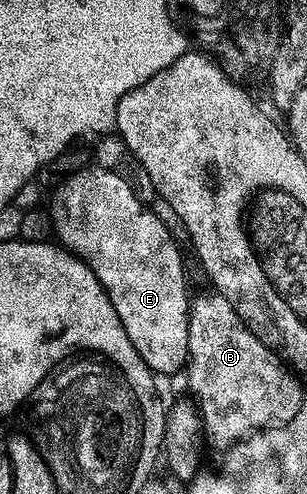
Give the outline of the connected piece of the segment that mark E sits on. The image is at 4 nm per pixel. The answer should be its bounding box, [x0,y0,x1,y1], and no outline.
[50,167,190,374]

